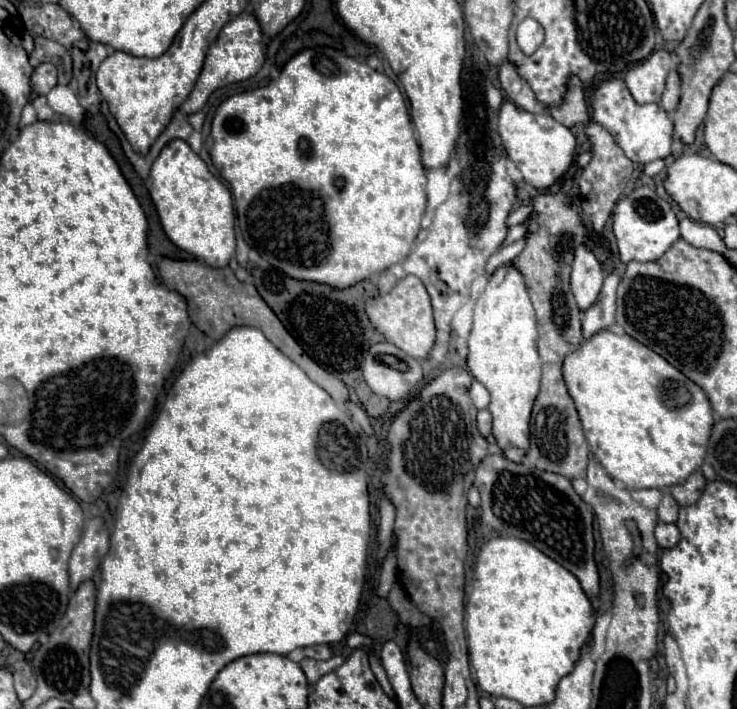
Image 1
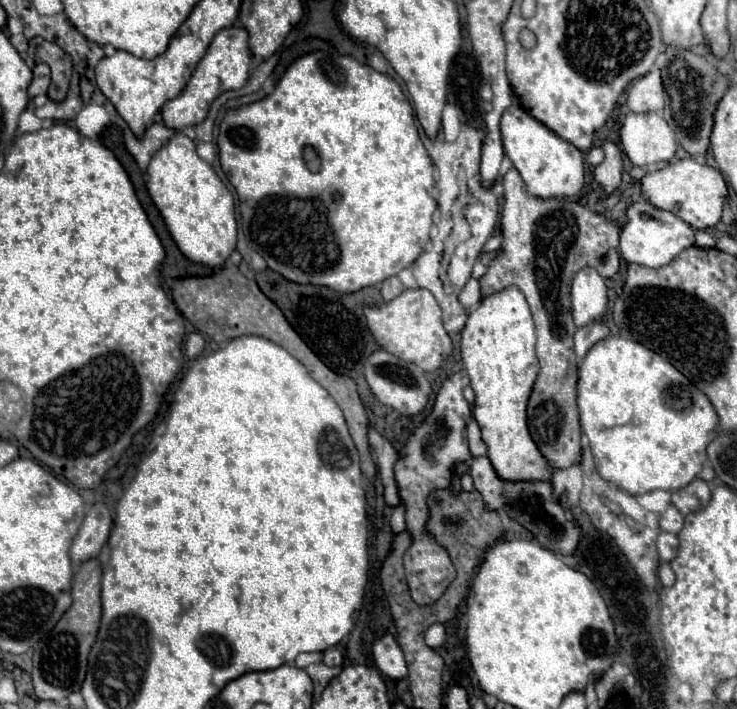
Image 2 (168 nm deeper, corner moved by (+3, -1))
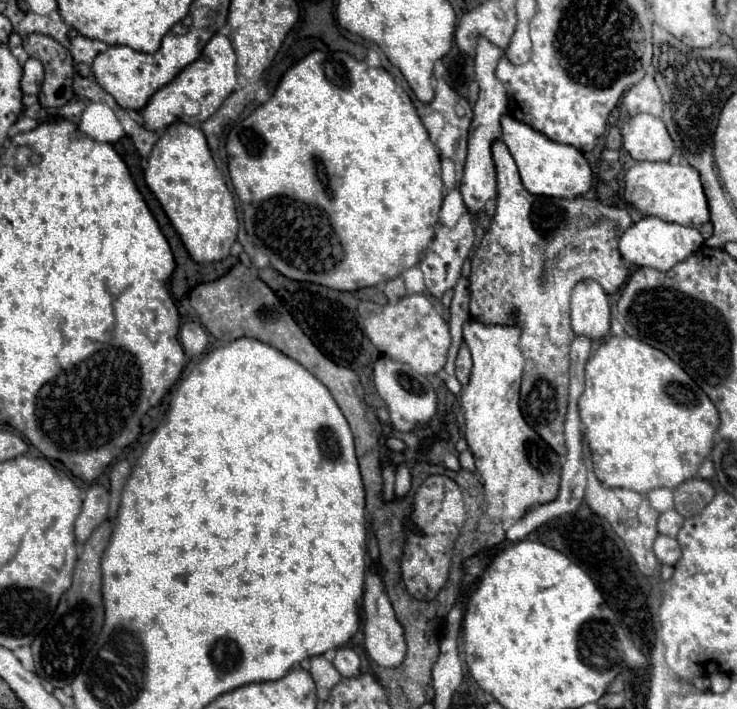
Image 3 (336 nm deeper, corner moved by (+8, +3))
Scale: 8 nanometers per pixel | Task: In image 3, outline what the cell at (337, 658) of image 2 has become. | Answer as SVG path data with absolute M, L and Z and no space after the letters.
M342 647L336 651L334 667L340 671L342 677L358 677L360 675L360 657L356 655L356 651Z

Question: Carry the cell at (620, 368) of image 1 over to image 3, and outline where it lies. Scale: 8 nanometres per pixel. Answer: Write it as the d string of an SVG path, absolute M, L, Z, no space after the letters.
M630 335L606 337L592 353L586 365L586 389L578 401L578 407L584 457L590 459L592 473L596 473L594 475L602 481L602 485L606 485L606 489L614 489L620 503L630 511L636 511L644 499L658 513L674 509L672 489L688 479L702 478L698 471L714 447L714 433L720 423L718 411L710 397L678 363L674 363L660 349L654 349Z

